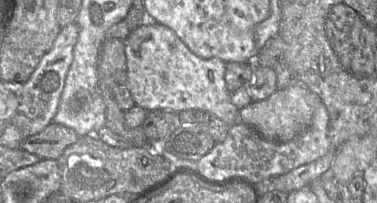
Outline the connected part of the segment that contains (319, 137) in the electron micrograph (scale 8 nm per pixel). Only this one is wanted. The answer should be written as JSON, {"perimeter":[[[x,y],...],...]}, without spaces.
{"perimeter":[[[323,103],[314,110],[309,127],[292,140],[280,143],[265,139],[253,127],[242,122],[231,126],[226,138],[197,161],[197,169],[204,176],[214,180],[245,178],[263,187],[275,177],[285,174],[301,165],[324,156],[331,150],[328,136],[329,114]]]}

